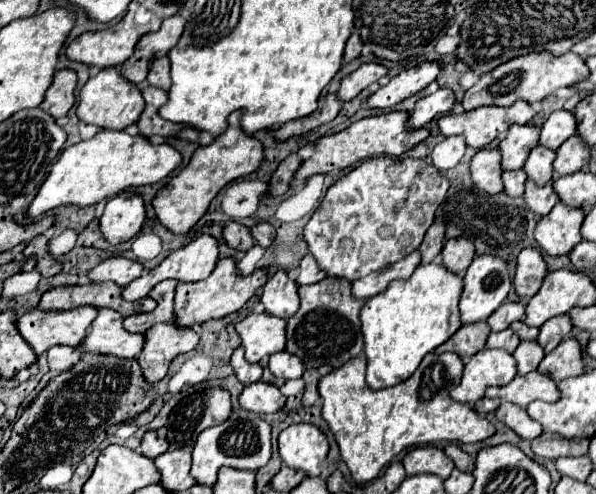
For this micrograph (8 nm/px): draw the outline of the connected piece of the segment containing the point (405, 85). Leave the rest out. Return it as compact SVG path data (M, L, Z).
M418 63L416 67L404 69L398 75L394 75L384 87L380 87L374 95L366 99L366 105L372 109L388 109L396 103L416 95L420 89L430 85L438 77L440 65L438 63Z

